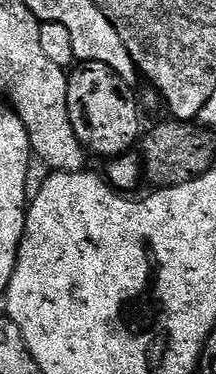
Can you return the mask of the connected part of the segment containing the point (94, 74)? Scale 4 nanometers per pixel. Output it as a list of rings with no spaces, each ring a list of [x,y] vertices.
[[[94,61],[80,62],[68,78],[67,111],[71,115],[71,127],[86,150],[90,154],[98,153],[104,159],[130,152],[143,133],[141,109],[137,106],[136,95],[129,90],[132,89],[130,82],[125,81],[107,63]]]

